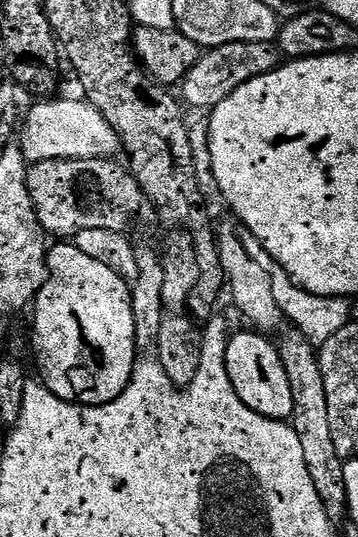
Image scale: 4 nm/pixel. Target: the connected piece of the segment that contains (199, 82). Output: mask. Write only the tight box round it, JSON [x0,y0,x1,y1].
[182,42,282,112]

